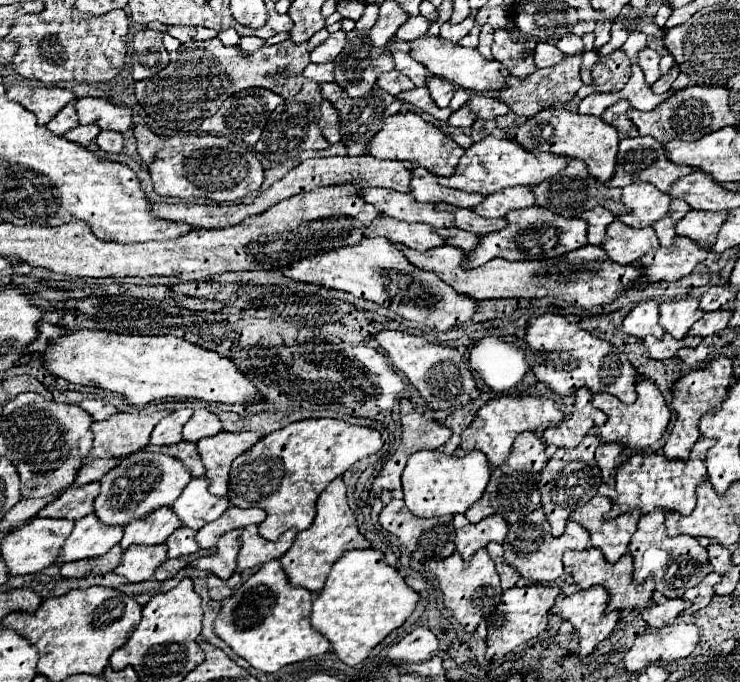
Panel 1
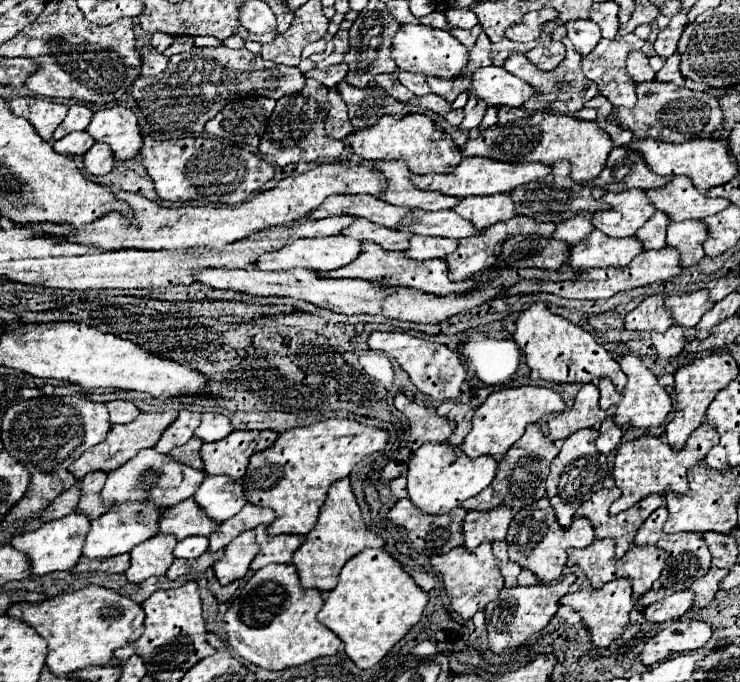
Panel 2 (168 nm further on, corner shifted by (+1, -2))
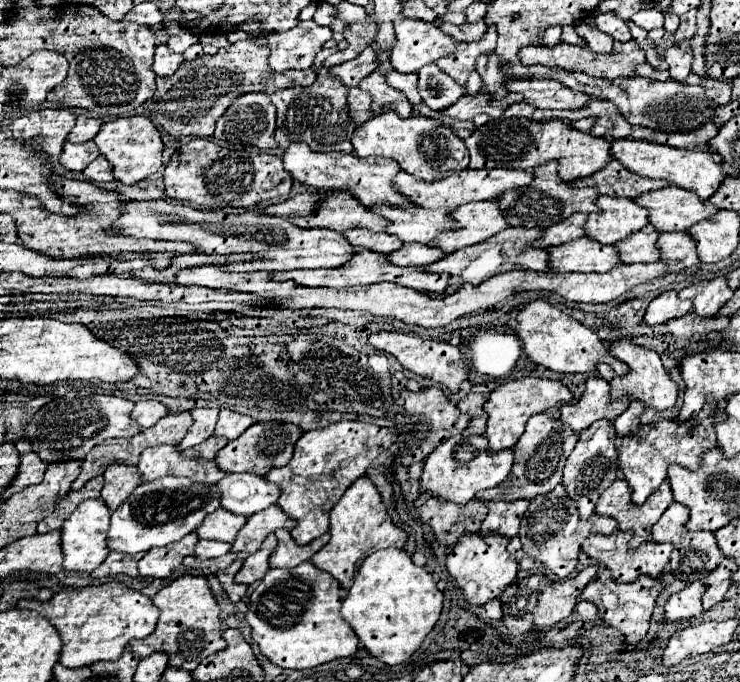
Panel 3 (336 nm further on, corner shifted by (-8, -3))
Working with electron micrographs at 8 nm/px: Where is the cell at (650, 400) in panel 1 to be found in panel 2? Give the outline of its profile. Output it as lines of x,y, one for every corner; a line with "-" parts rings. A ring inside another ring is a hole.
637,352
623,354
623,356
617,358
617,362
627,376
627,386
623,388
623,392
617,392
615,386
609,382
609,378
601,378
599,380
599,390
601,390
599,406
603,410
609,410
611,406
615,406
615,416
613,418
623,428
635,426
635,428
641,428
641,430
649,430
649,428
661,426
665,422
669,410
671,410
671,398
665,392
665,388
659,386
657,376
643,364
643,360

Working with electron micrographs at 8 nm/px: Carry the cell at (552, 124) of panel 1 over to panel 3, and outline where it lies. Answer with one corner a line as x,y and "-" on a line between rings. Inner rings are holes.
524,117
490,119
486,125
478,127
464,143
470,151
470,165
468,165
470,169
494,169
494,167
534,169
546,161
556,159
560,163
562,181
588,177
604,169
612,161
608,139
582,133
558,119
548,119
548,121
532,121

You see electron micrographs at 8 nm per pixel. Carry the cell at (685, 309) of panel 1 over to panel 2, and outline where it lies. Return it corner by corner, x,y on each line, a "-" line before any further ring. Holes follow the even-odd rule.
697,290
689,294
677,294
669,296
665,300
665,306
673,312
673,320
677,326
693,328
701,320
701,316
713,306
713,300
709,298
709,290

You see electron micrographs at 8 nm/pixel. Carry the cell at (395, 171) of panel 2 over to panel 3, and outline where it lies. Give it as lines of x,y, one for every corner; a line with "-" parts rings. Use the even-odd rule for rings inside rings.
292,143
284,155
282,155
286,171
292,173
292,177
300,183
306,183
310,187
318,189
340,189
340,191
350,191
364,207
374,207
376,203
398,207
398,209
418,209
416,203
412,203
406,195
402,195
394,187
394,177
400,171
400,165
394,159
386,157
356,157
352,153
314,153
306,143

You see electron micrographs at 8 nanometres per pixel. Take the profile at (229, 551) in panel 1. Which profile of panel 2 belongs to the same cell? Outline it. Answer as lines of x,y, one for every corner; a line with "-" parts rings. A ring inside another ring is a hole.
255,530
237,536
225,548
225,556
213,564
217,580
221,584
231,584
235,580
241,580
247,574
249,564
253,562
257,552
259,552
259,544
255,542

